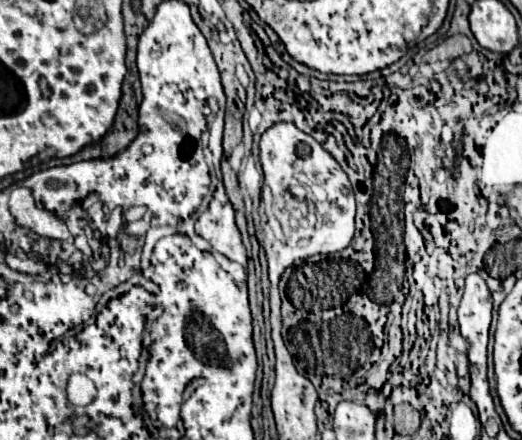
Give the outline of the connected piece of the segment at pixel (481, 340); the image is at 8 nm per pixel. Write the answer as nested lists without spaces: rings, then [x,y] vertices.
[[[479,273],[467,275],[465,293],[463,293],[463,299],[461,299],[457,315],[459,315],[461,335],[467,341],[471,341],[471,349],[467,353],[469,361],[471,361],[471,399],[479,407],[481,423],[485,423],[487,419],[497,419],[495,403],[493,403],[493,397],[489,393],[489,381],[487,381],[487,343],[489,343],[489,327],[491,327],[491,319],[493,319],[493,303],[491,303],[489,287],[487,287],[485,279]]]

